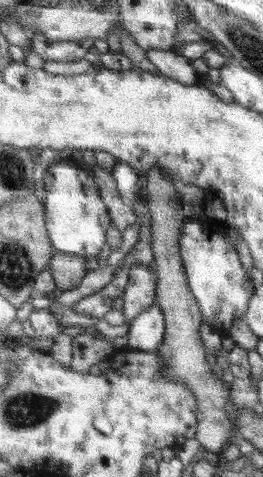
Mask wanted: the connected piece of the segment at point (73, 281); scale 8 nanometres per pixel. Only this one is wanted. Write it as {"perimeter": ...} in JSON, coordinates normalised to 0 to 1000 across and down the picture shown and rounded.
{"perimeter":[[[240,526],[213,528],[190,562],[236,612],[300,602],[312,583],[327,579],[327,545],[319,537],[243,530]]]}

